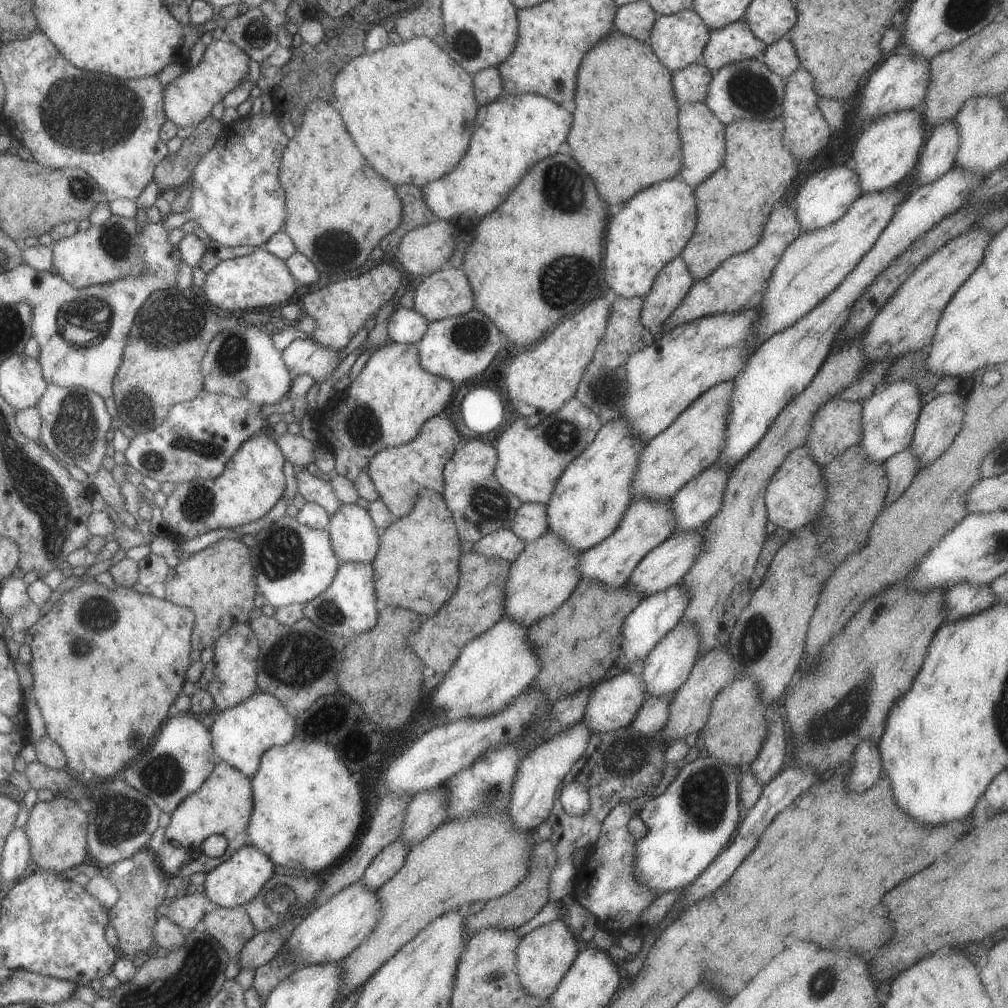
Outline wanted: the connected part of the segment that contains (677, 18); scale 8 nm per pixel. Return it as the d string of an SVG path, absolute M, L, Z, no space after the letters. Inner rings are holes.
M692 9L683 10L671 15L659 15L654 23L648 43L662 60L664 66L672 72L682 70L689 64L702 62L705 46L708 44L711 29L705 25L700 15Z

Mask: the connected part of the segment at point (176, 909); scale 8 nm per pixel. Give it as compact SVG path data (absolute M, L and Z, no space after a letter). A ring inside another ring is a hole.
M193 888L172 900L166 917L187 933L199 929L204 914L211 907L204 891L201 888Z

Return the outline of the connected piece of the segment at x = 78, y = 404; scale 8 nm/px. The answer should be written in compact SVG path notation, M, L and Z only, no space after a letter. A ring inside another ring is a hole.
M49 384L47 389L44 391L40 402L37 404L36 408L40 411L41 421L43 422L41 426L41 443L43 447L46 447L47 450L64 466L77 466L82 470L87 476L94 476L101 467L103 467L102 460L104 460L104 456L106 455L106 448L110 443L110 430L112 428L112 418L113 416L108 412L105 400L94 391L89 391L88 389L82 387L59 387L58 385Z

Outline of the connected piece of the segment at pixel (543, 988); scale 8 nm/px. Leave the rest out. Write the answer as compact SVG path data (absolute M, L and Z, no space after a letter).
M560 919L545 923L523 936L517 948L517 973L521 985L533 997L548 999L581 951L579 942L566 920Z

